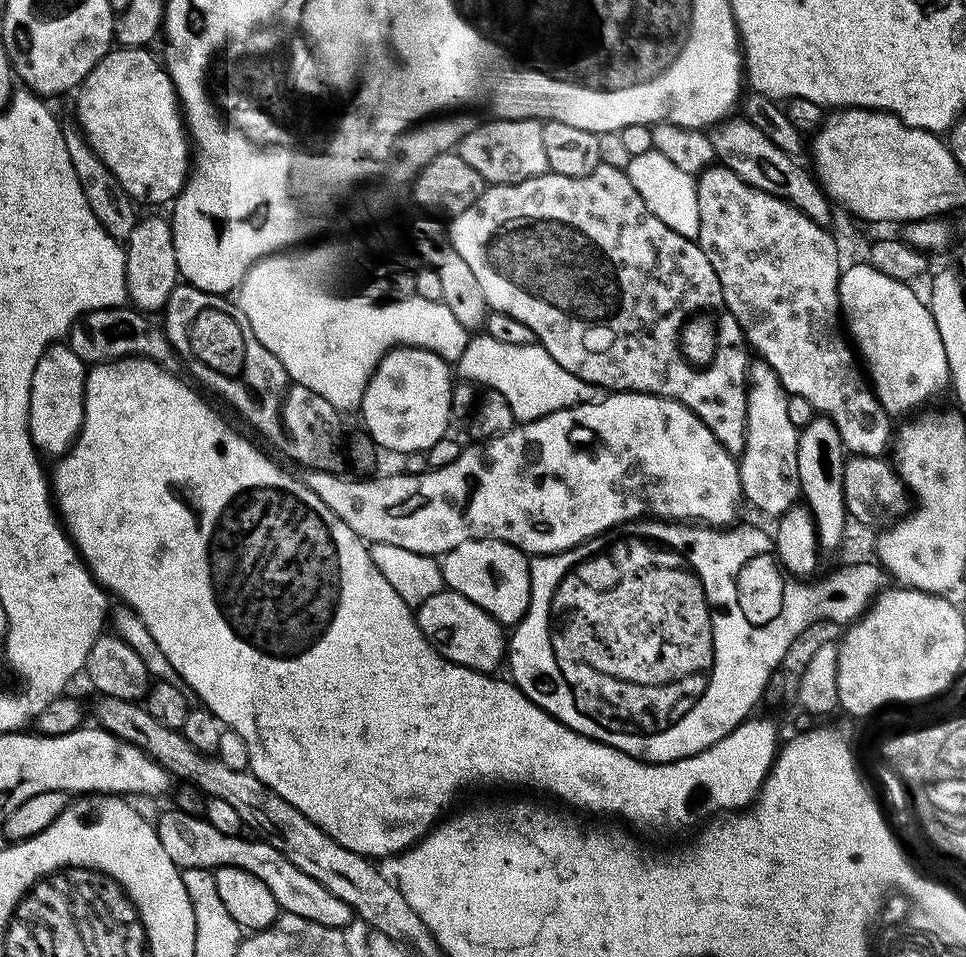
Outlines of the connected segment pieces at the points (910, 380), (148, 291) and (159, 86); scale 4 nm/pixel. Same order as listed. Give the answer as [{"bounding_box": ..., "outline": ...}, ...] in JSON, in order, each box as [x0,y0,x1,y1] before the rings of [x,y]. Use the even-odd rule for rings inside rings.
[{"bounding_box":[840,262,950,417],"outline":[[[867,262],[852,264],[849,268],[847,265],[840,273],[840,311],[846,321],[851,343],[855,345],[862,357],[862,364],[866,369],[872,391],[879,398],[884,411],[893,417],[922,407],[927,400],[934,399],[950,384],[946,350],[942,347],[938,326],[934,326],[934,318],[930,314],[927,303],[922,299],[921,293],[919,296],[912,288],[915,287],[911,283],[886,278],[886,274],[878,274],[878,270],[874,270]]]},{"bounding_box":[124,216,181,314],"outline":[[[148,216],[141,219],[129,234],[124,250],[126,262],[127,303],[143,314],[163,313],[166,302],[170,298],[170,290],[174,290],[181,279],[178,270],[178,258],[174,254],[174,238],[172,225],[160,216]]]},{"bounding_box":[76,47,190,205],"outline":[[[113,47],[79,85],[76,120],[88,145],[133,201],[171,205],[190,171],[190,137],[161,57],[147,47]]]}]

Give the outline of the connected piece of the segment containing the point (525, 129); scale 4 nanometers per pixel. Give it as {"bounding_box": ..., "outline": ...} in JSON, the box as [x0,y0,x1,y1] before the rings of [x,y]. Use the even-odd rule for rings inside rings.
{"bounding_box":[458,118,548,185],"outline":[[[492,118],[481,122],[460,139],[458,151],[460,157],[469,166],[474,166],[474,170],[478,170],[489,185],[517,184],[548,171],[546,150],[542,143],[542,123],[539,120]]]}

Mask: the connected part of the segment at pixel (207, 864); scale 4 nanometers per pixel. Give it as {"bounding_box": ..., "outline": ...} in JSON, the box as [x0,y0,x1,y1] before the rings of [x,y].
{"bounding_box":[154,810,354,930],"outline":[[[171,810],[164,812],[160,817],[155,817],[154,827],[158,834],[158,842],[162,842],[162,847],[166,849],[166,854],[170,854],[170,862],[174,862],[176,867],[183,870],[185,868],[206,868],[215,870],[218,868],[237,868],[246,870],[246,874],[254,874],[262,882],[266,882],[266,887],[270,889],[270,894],[274,894],[274,902],[278,902],[281,913],[289,912],[298,918],[310,918],[310,922],[318,922],[322,926],[330,926],[341,930],[347,929],[347,924],[354,920],[354,913],[342,898],[337,898],[322,886],[322,882],[314,882],[310,874],[302,874],[294,862],[290,862],[279,852],[273,844],[269,844],[263,838],[252,838],[256,840],[247,840],[244,836],[231,836],[228,832],[223,832],[220,828],[215,828],[208,820],[203,820],[203,815],[193,814],[191,812],[181,812]]]}

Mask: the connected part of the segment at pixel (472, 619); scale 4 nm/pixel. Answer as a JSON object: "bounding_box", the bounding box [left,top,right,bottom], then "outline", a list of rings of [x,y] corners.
{"bounding_box":[414,590,506,673],"outline":[[[441,590],[426,602],[422,602],[414,612],[416,624],[422,634],[447,660],[472,668],[476,672],[495,673],[506,656],[505,629],[482,606],[470,602],[462,594],[451,590]]]}

